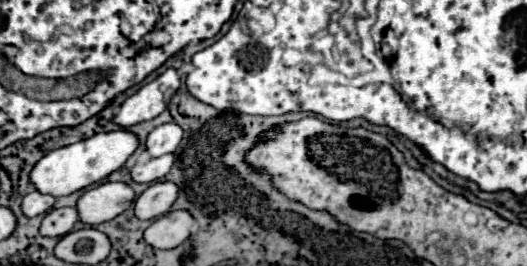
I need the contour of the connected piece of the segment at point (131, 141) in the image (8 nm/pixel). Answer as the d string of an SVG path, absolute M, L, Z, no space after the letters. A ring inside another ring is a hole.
M118 129L118 131L110 131L110 133L96 133L88 139L82 139L78 143L72 143L72 145L66 145L66 147L60 147L60 149L46 153L32 167L30 183L40 193L48 193L54 197L70 195L74 191L86 189L88 185L92 185L96 181L102 181L112 171L120 169L126 163L126 159L134 153L136 147L138 147L138 137L130 131Z

